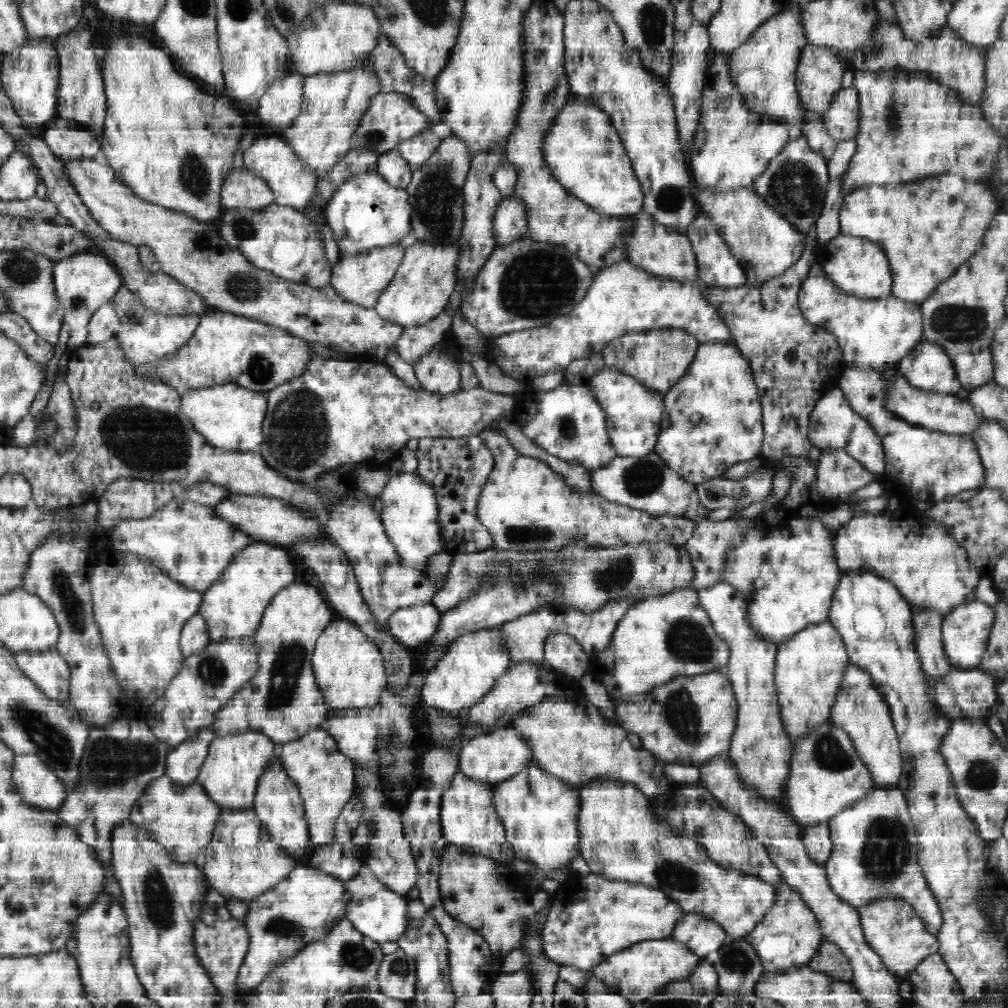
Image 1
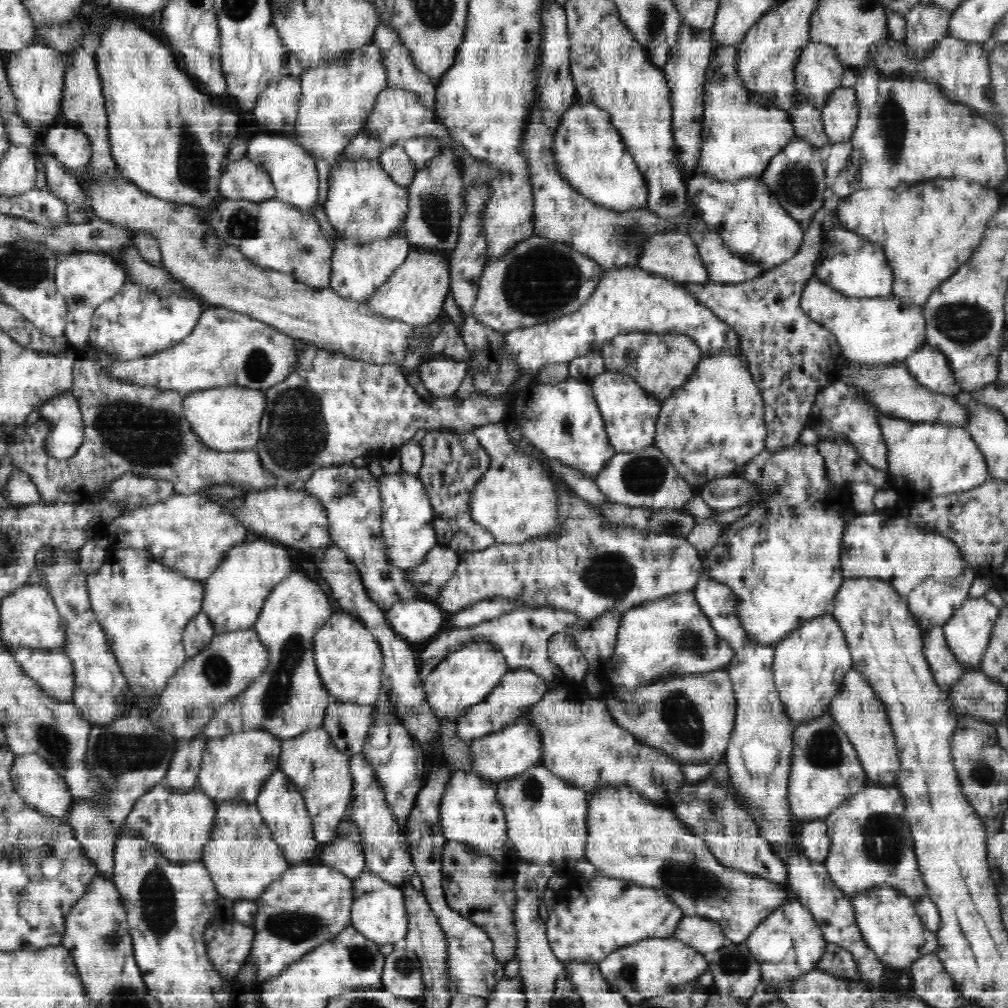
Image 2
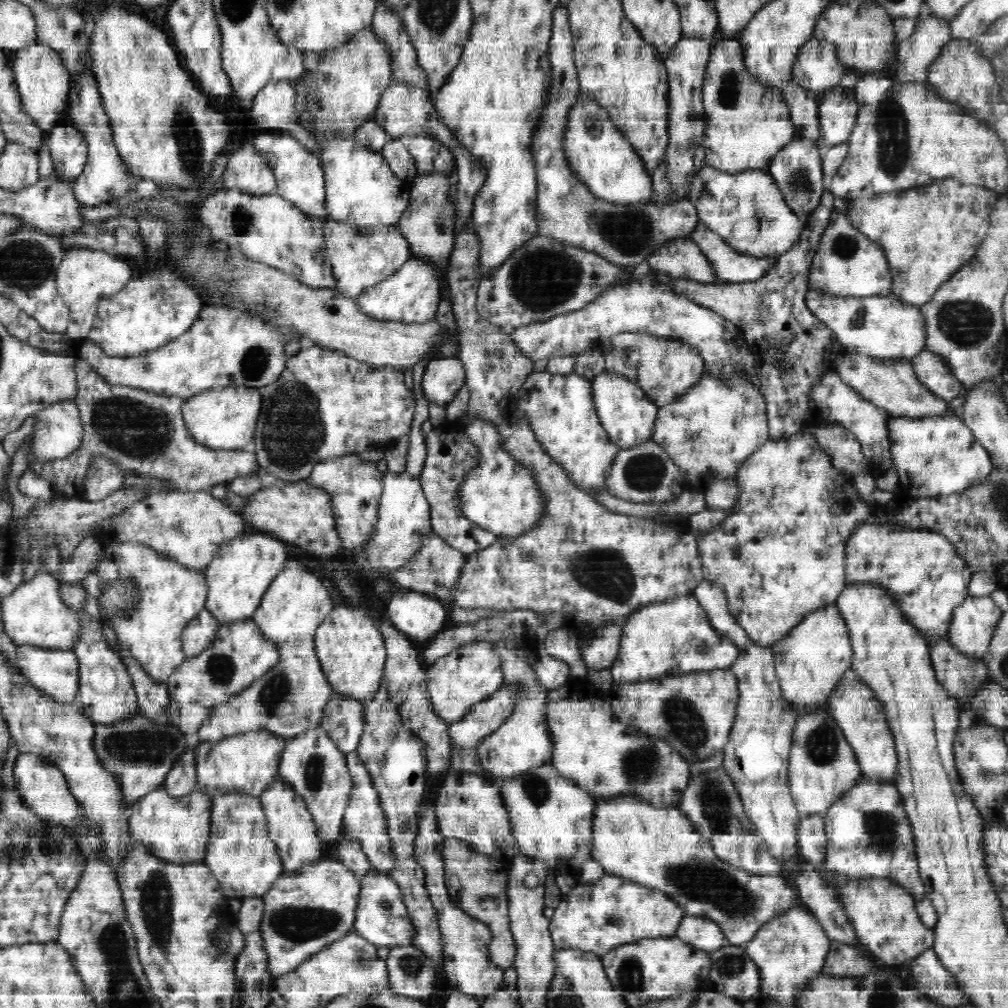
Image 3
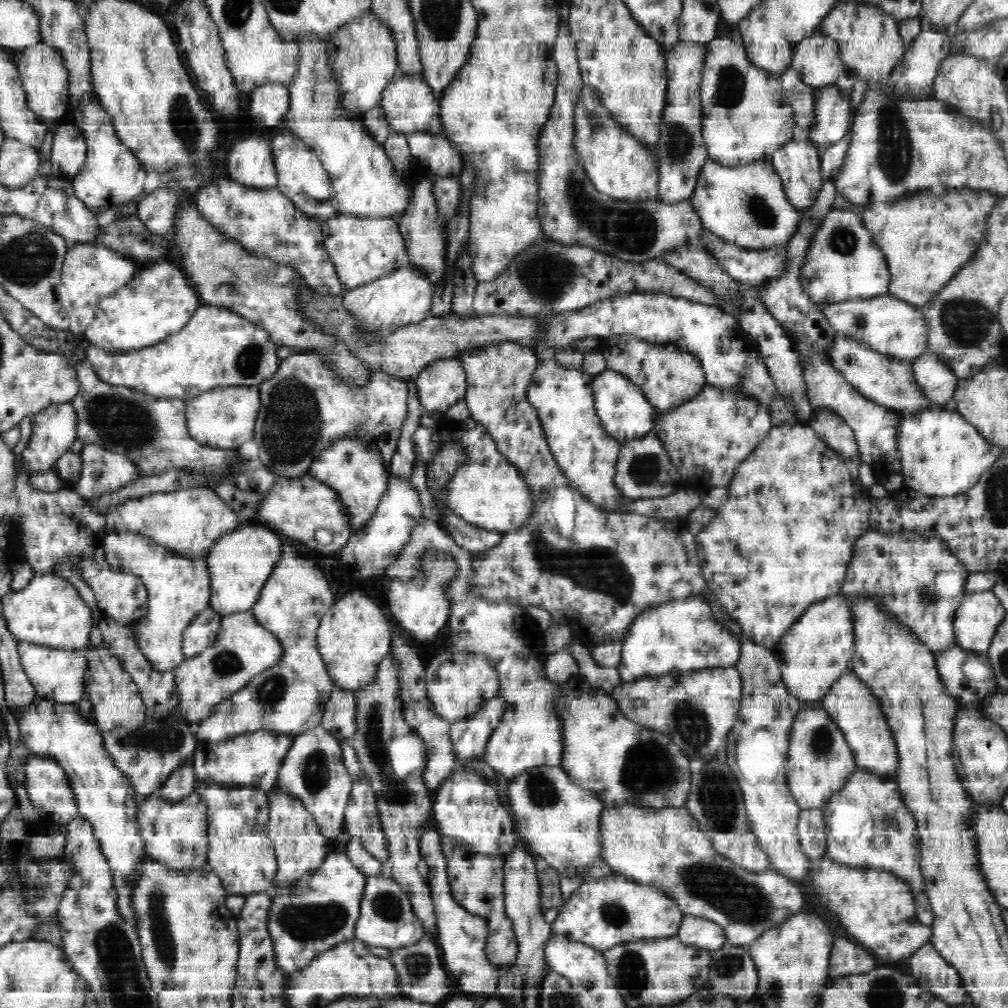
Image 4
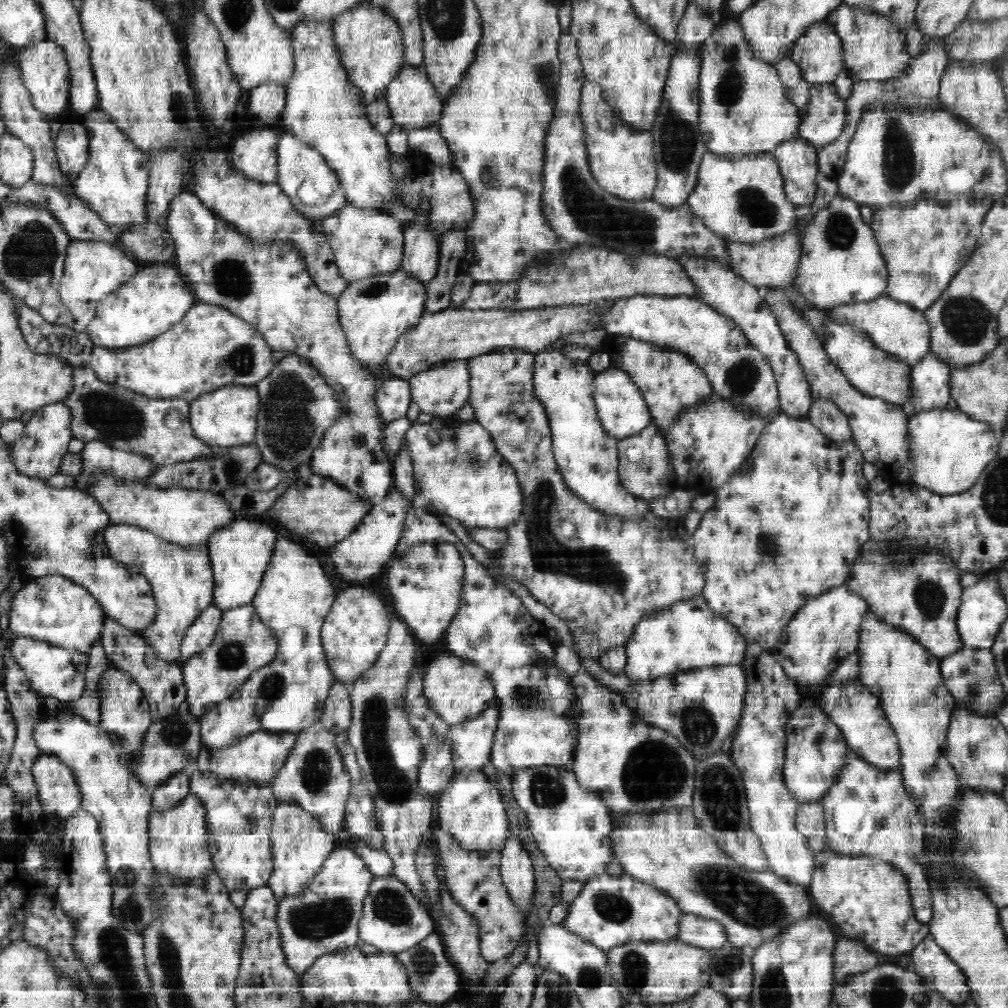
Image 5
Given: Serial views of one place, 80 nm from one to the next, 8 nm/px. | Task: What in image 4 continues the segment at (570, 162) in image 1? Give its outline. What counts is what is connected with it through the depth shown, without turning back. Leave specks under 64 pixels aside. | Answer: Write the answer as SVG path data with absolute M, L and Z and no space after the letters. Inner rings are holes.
M583 86L576 109L576 124L580 124L580 156L584 156L587 177L595 185L598 192L611 198L625 201L658 199L659 172L650 145L640 137L634 137L619 125L611 116L611 112L603 105L599 93L593 86Z

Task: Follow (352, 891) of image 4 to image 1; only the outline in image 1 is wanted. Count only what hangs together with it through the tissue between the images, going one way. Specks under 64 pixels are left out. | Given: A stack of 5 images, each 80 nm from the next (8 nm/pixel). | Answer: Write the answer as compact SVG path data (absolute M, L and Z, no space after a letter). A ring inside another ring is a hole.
M299 864L274 888L270 888L264 894L246 902L250 912L243 918L242 923L247 927L250 942L247 955L236 977L237 998L244 999L248 995L247 993L262 983L276 967L298 954L304 947L323 939L336 924L347 918L349 895L346 892L346 884L343 882L332 874L324 873L324 870Z

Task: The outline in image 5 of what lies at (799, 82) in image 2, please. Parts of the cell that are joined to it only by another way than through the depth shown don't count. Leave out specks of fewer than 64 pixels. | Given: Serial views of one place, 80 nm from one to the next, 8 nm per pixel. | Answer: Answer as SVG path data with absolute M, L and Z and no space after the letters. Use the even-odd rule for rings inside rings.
M818 20L800 36L793 45L792 61L800 67L803 79L809 83L833 83L836 76L844 70L843 40L831 28L831 21Z

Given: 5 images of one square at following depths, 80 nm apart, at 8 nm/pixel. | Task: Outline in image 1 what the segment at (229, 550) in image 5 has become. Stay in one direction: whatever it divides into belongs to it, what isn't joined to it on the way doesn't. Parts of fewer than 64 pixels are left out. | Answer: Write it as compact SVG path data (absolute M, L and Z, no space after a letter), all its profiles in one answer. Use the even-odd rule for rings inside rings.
M256 541L236 552L228 568L220 574L216 582L203 593L199 614L206 620L211 640L230 640L242 636L254 637L269 601L280 588L292 584L294 566L282 548L274 548L270 543Z

